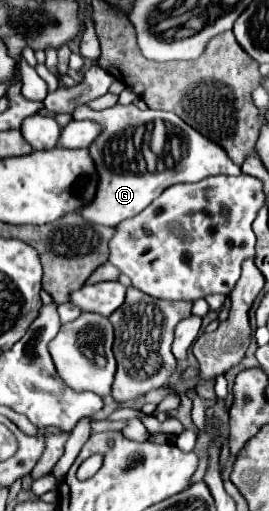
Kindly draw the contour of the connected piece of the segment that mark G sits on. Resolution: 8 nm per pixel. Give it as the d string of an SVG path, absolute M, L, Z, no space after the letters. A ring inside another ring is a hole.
M133 103L131 105L115 105L109 109L96 111L86 105L78 106L73 112L75 120L89 119L101 125L101 135L89 145L89 155L93 163L97 163L99 183L97 195L89 207L81 207L77 211L83 219L89 219L97 225L117 227L123 219L139 215L153 199L157 199L167 187L175 183L193 183L201 181L209 175L241 175L241 167L235 165L229 155L225 155L223 147L217 147L211 139L205 139L199 131L189 127L183 119L175 113L167 111L141 111ZM163 119L169 133L169 143L165 143L165 153L159 157L157 163L147 161L145 157L145 131L149 131L151 121Z

